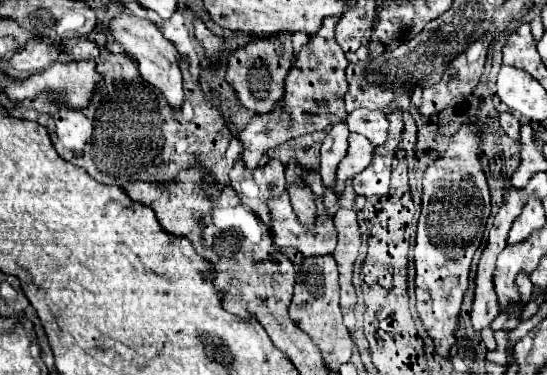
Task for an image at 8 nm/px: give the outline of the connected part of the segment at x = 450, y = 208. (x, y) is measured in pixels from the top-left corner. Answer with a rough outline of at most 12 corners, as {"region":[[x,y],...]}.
{"region":[[474,126],[422,178],[416,308],[440,354],[490,216]]}

